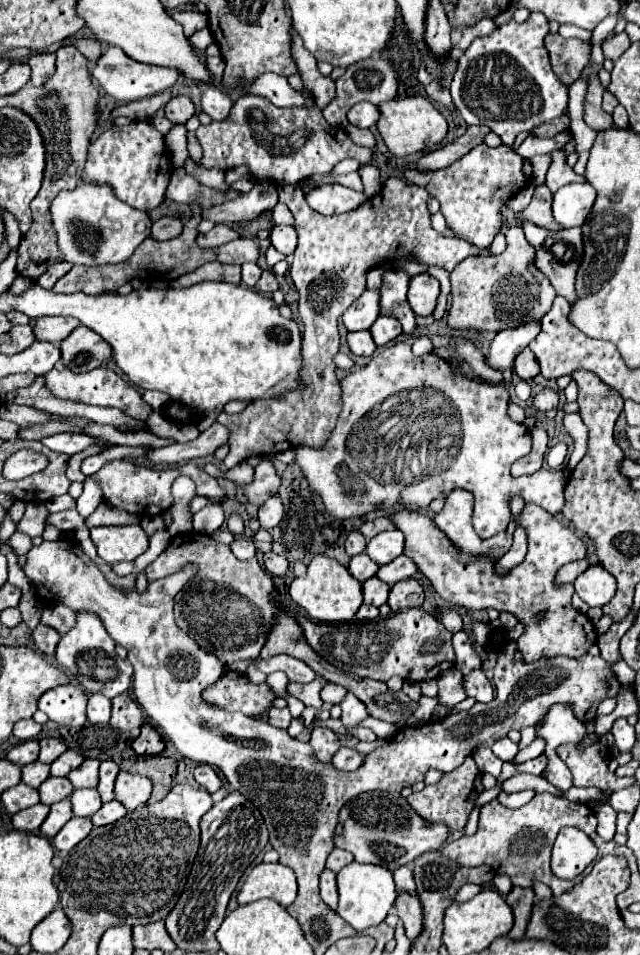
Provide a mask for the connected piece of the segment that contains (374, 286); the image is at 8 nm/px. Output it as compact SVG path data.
M378 267L378 271L370 271L368 275L368 285L366 291L362 293L362 297L358 301L352 303L352 307L342 315L342 321L346 325L348 331L362 331L362 329L370 329L372 323L378 319L380 315L380 289L384 283L384 273L388 269L386 267Z

